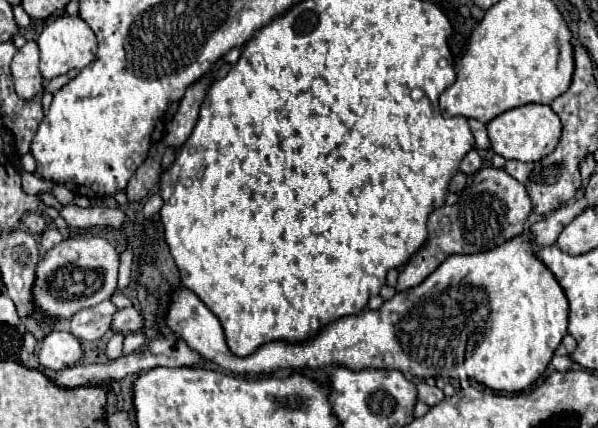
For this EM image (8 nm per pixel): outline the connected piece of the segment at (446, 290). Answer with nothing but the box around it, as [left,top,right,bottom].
[165,236,569,394]

